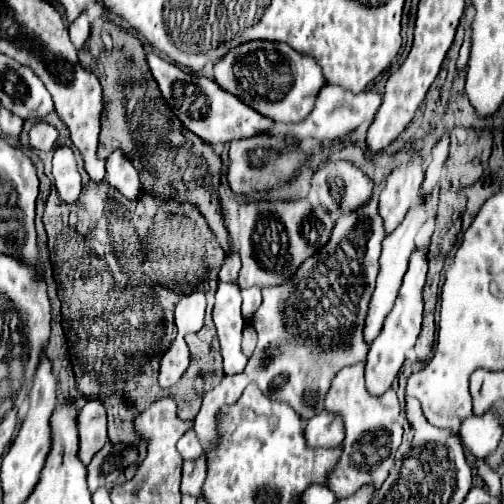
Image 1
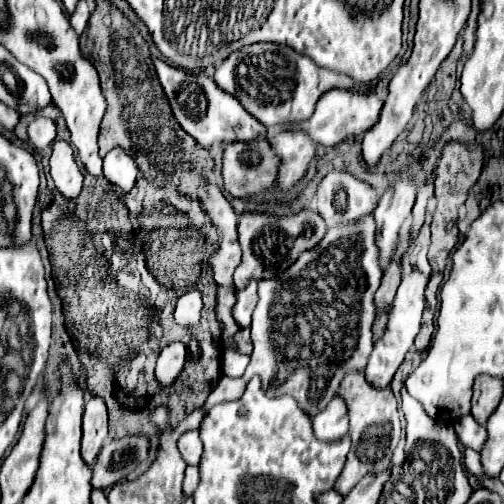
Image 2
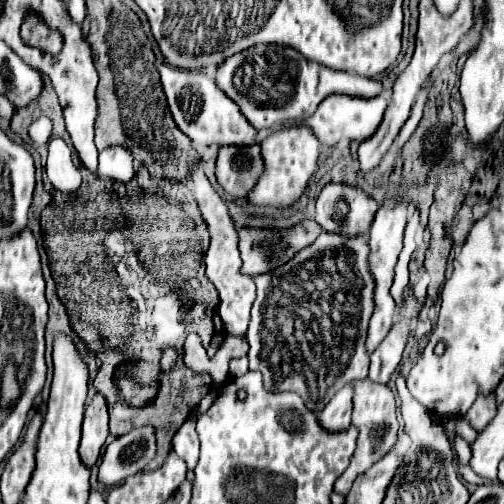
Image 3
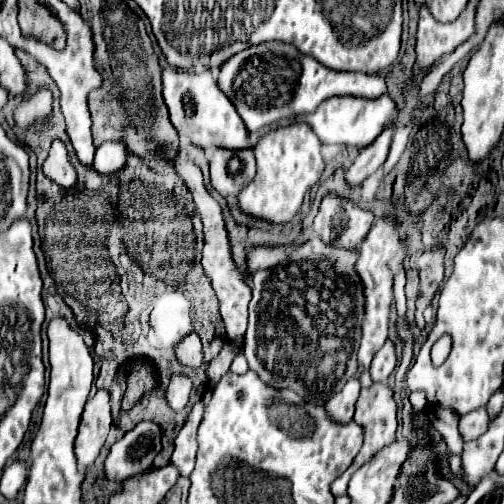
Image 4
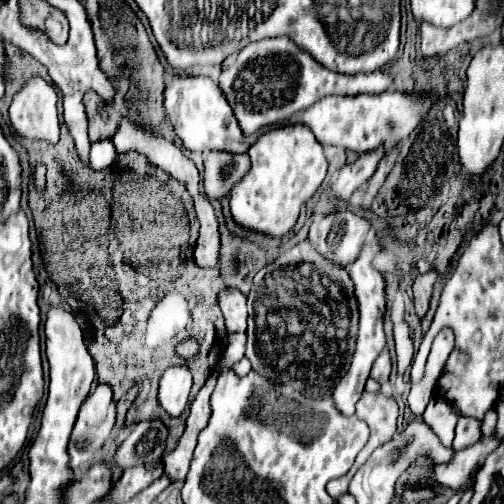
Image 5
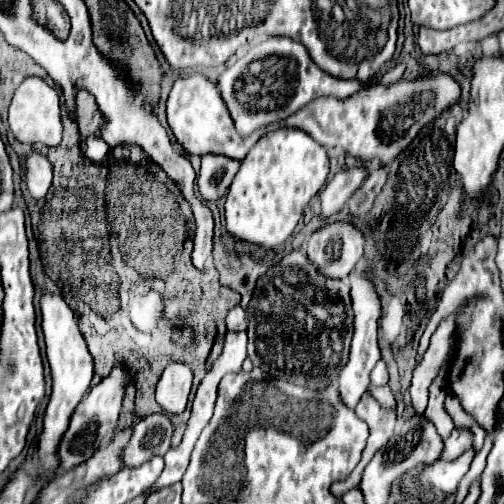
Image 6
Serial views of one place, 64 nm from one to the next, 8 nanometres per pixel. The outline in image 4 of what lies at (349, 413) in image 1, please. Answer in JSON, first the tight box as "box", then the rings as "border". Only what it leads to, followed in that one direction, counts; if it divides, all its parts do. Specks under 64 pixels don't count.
{"box":[332,384,398,496],"border":[[[372,384],[370,388],[362,388],[362,390],[360,390],[360,396],[358,396],[358,400],[356,400],[354,422],[364,428],[364,444],[362,444],[358,456],[354,458],[354,462],[350,464],[350,468],[332,482],[332,494],[334,494],[334,496],[346,494],[346,488],[348,488],[348,482],[350,482],[352,474],[354,474],[360,466],[364,466],[368,460],[372,460],[372,456],[374,456],[380,448],[392,444],[392,442],[396,440],[396,436],[394,436],[394,434],[396,434],[396,426],[398,426],[396,410],[398,410],[398,406],[396,406],[396,402],[394,402],[392,390],[390,390],[388,386],[384,386],[384,384]]]}

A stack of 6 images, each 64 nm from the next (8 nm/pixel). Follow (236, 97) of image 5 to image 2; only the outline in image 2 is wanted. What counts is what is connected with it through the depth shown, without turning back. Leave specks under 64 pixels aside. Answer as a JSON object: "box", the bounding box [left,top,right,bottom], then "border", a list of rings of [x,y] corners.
{"box":[214,42,358,126],"border":[[[258,42],[232,52],[216,68],[214,80],[224,92],[240,100],[240,104],[264,126],[308,120],[314,112],[318,98],[330,88],[348,88],[348,90],[358,88],[356,82],[350,80],[348,76],[320,68],[308,56],[294,52],[290,46],[272,42]]]}

